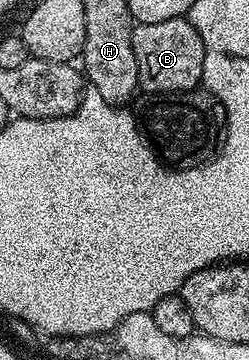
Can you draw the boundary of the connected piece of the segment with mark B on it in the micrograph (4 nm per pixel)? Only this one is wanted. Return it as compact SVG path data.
M177 16L164 22L135 23L132 50L136 54L138 80L145 93L187 92L202 84L204 42L189 19Z

